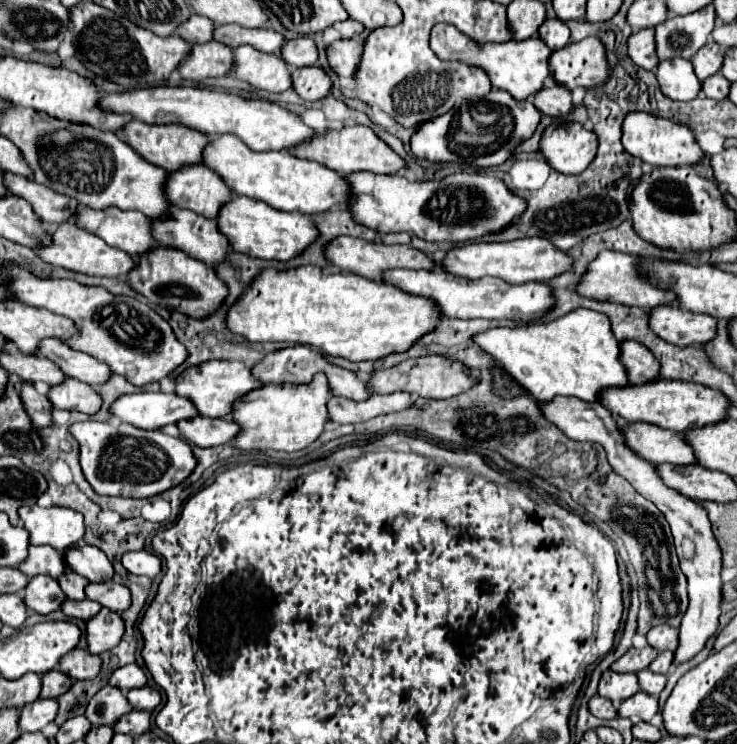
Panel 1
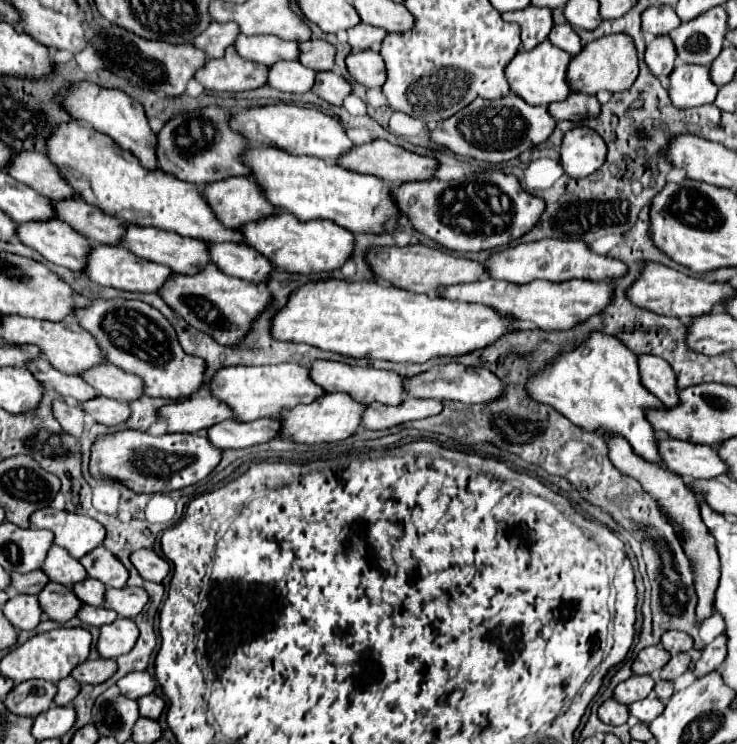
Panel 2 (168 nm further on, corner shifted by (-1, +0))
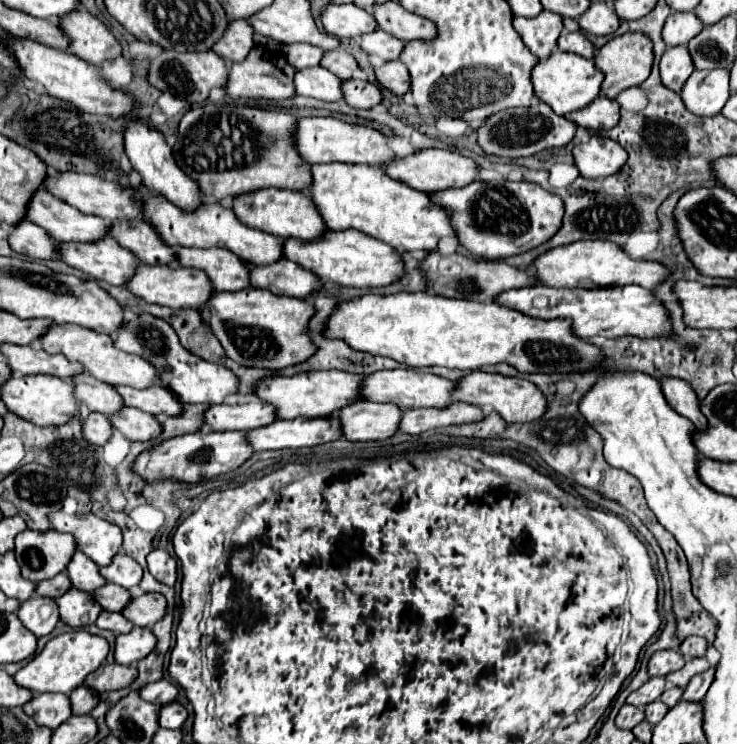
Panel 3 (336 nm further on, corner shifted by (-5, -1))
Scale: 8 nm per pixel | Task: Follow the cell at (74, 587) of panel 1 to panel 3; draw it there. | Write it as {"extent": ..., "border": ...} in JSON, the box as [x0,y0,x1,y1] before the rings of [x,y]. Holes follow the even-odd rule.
{"extent":[93,584,129,612],"border":[[[105,584],[93,592],[93,598],[103,606],[103,610],[109,612],[121,612],[123,606],[129,602],[129,592],[115,584]]]}

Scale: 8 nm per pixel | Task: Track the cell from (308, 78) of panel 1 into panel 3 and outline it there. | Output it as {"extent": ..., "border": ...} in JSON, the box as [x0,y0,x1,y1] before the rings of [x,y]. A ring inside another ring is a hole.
{"extent":[341,80,381,108],"border":[[[347,80],[341,86],[343,100],[353,108],[371,108],[381,102],[381,90],[377,84],[365,80]]]}

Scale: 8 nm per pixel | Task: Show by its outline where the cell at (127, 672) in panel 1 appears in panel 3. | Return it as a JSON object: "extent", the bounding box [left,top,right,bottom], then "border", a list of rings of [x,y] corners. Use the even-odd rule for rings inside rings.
{"extent":[139,680,177,706],"border":[[[157,680],[139,690],[139,696],[147,702],[163,706],[165,702],[173,702],[177,698],[177,688],[167,680]]]}

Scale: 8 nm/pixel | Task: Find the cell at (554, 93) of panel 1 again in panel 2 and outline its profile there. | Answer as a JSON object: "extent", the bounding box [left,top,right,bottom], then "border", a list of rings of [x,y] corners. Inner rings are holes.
{"extent":[549,93,601,123],"border":[[[571,93],[567,97],[567,101],[549,105],[549,113],[557,121],[565,119],[565,121],[573,121],[573,123],[579,123],[589,117],[597,117],[599,109],[601,109],[601,103],[597,101],[597,97],[583,95],[583,93]]]}

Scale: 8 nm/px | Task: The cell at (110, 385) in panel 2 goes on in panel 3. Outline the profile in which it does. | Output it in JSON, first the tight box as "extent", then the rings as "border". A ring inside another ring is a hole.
{"extent":[115,384,181,416],"border":[[[153,384],[143,390],[129,388],[129,386],[115,386],[115,390],[123,398],[125,406],[133,406],[133,408],[139,408],[149,414],[159,414],[159,412],[165,412],[167,416],[181,414],[181,402],[165,386]]]}

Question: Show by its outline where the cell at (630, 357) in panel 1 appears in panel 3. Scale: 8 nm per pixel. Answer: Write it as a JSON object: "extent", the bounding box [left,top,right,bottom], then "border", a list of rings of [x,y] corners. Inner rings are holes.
{"extent":[659,376,707,430],"border":[[[673,376],[659,378],[659,384],[661,384],[661,390],[663,390],[667,404],[671,404],[671,408],[677,410],[681,416],[689,418],[695,424],[695,428],[703,430],[707,420],[699,410],[699,398],[693,392],[691,384],[681,380],[681,378],[673,378]]]}

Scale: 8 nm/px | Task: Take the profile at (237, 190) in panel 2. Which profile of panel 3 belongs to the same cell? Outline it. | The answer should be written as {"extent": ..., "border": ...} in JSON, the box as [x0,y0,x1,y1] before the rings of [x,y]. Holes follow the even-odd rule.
{"extent":[233,188,327,240],"border":[[[261,188],[245,194],[233,196],[233,212],[237,214],[239,222],[243,222],[249,228],[263,230],[267,234],[279,236],[279,238],[301,238],[301,240],[313,240],[323,230],[327,230],[323,218],[319,218],[319,212],[315,206],[311,206],[311,198],[303,192],[295,190],[281,190],[281,188]]]}

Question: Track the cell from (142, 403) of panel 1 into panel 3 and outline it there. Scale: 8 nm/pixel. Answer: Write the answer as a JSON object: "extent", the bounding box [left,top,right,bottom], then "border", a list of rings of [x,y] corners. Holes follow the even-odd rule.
{"extent":[203,402,275,430],"border":[[[249,402],[249,404],[215,404],[203,412],[203,422],[211,430],[251,430],[257,426],[271,424],[275,416],[271,414],[271,406],[265,402]]]}

